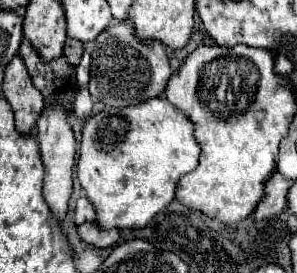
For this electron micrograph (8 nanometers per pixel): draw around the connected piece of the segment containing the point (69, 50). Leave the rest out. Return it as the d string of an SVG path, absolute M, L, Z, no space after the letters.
M70 38L66 40L66 46L64 46L64 56L66 56L66 60L70 62L70 66L78 66L78 64L80 64L82 52L84 52L82 42L76 42L76 40L70 40Z

